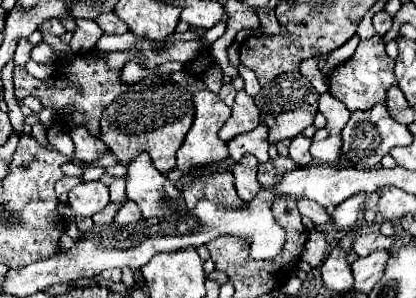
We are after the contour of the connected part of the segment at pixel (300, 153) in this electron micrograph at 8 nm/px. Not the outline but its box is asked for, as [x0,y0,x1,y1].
[289,135,311,167]

